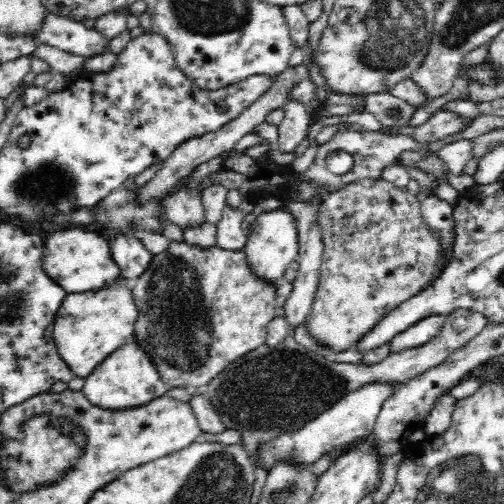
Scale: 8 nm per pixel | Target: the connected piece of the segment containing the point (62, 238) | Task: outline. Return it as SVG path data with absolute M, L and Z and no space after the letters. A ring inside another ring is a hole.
M65 228L52 233L45 241L45 271L68 293L99 291L121 281L121 268L113 259L108 237L93 229Z

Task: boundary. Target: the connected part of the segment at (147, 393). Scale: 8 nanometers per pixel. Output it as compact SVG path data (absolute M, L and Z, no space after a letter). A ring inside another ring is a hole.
M130 338L124 346L117 348L109 357L106 357L94 372L86 377L82 388L83 394L93 406L113 412L146 406L166 394L168 390L167 384L160 379L154 363L134 338Z

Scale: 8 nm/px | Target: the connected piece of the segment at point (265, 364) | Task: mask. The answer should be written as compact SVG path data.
M470 310L450 314L442 330L426 344L398 350L382 361L366 365L334 362L316 351L308 350L290 335L276 346L264 343L240 358L234 359L213 381L201 388L204 396L224 418L228 429L242 434L242 446L248 454L256 446L276 439L280 434L298 430L317 414L328 410L342 395L357 390L366 382L402 382L442 364L457 348L472 340L489 323L486 315Z

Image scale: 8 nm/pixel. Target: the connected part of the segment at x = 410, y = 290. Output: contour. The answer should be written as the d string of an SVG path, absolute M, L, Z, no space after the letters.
M360 179L330 193L314 214L320 229L322 264L318 270L318 286L314 302L304 325L318 348L345 353L357 344L399 304L421 292L440 273L444 263L438 239L422 221L421 196L378 179Z

